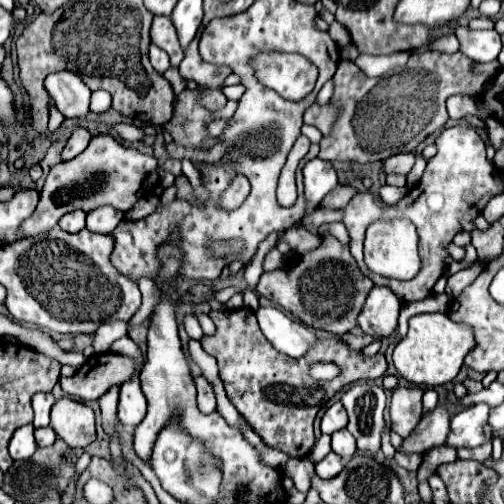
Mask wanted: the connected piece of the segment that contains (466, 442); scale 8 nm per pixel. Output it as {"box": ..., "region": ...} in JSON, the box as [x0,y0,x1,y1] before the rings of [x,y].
{"box":[444,403,488,449],"region":[[[478,403],[468,409],[462,409],[456,413],[450,421],[450,433],[444,445],[460,449],[460,447],[478,447],[486,441],[484,437],[484,423],[488,421],[488,405]]]}

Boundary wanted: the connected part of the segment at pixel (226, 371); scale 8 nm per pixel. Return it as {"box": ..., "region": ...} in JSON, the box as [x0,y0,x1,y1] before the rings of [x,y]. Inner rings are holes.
{"box":[200,307,386,457],"region":[[[248,307],[232,311],[210,311],[210,319],[216,325],[214,337],[204,337],[200,343],[206,353],[216,357],[218,375],[224,383],[230,403],[248,421],[248,425],[262,437],[268,447],[278,447],[288,457],[306,457],[314,445],[314,417],[334,393],[344,385],[360,379],[378,379],[386,373],[386,359],[382,353],[364,357],[358,351],[348,349],[336,337],[318,337],[304,357],[292,359],[272,347],[262,335],[254,311]],[[316,361],[332,361],[342,367],[340,375],[332,381],[314,381],[308,369]]]}

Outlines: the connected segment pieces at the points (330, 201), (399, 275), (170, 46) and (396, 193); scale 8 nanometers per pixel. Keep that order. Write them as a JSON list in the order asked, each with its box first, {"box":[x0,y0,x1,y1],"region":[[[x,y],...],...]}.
[{"box":[322,185,356,209],"region":[[[338,185],[338,189],[330,191],[324,199],[322,199],[322,207],[330,207],[330,209],[342,209],[352,195],[356,195],[356,189],[350,185]]]},{"box":[364,219,420,279],"region":[[[396,219],[396,221],[378,220],[372,223],[366,231],[364,241],[364,261],[372,273],[390,279],[412,279],[420,271],[420,257],[418,257],[418,233],[410,221]]]},{"box":[150,15,184,67],"region":[[[162,15],[154,17],[150,37],[152,37],[154,45],[158,45],[160,49],[164,49],[168,53],[171,66],[178,67],[180,61],[184,59],[184,51],[180,49],[176,29],[174,29],[170,17],[162,17]]]},{"box":[378,185,408,205],"region":[[[382,185],[382,187],[378,189],[378,195],[380,195],[388,205],[398,203],[406,193],[408,193],[408,189],[400,189],[400,187],[392,187],[392,185]]]}]

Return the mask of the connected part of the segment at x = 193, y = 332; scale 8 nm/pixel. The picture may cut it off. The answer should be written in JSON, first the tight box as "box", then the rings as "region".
{"box":[184,315,202,339],"region":[[[186,315],[184,317],[184,329],[186,329],[186,333],[192,337],[192,339],[202,339],[202,327],[200,327],[200,323],[198,323],[198,319],[194,317],[194,315]]]}

